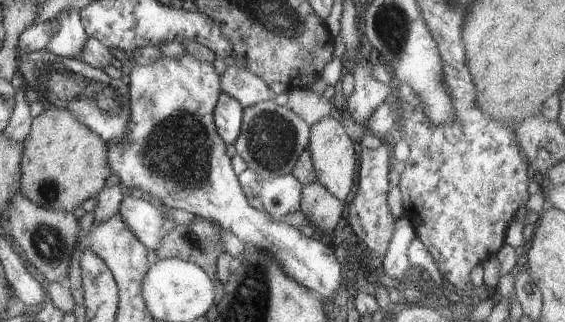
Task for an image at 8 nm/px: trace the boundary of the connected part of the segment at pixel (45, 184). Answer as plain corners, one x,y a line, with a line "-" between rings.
50,108
33,118
30,132
21,150
21,179
18,192
32,203
53,211
72,213
89,198
97,196
111,175
109,162
105,158
106,143
92,129
74,118
68,111

